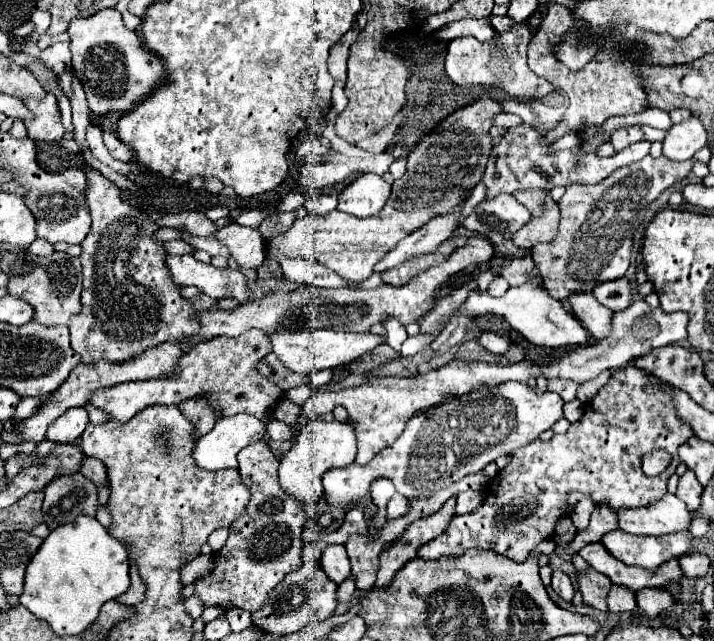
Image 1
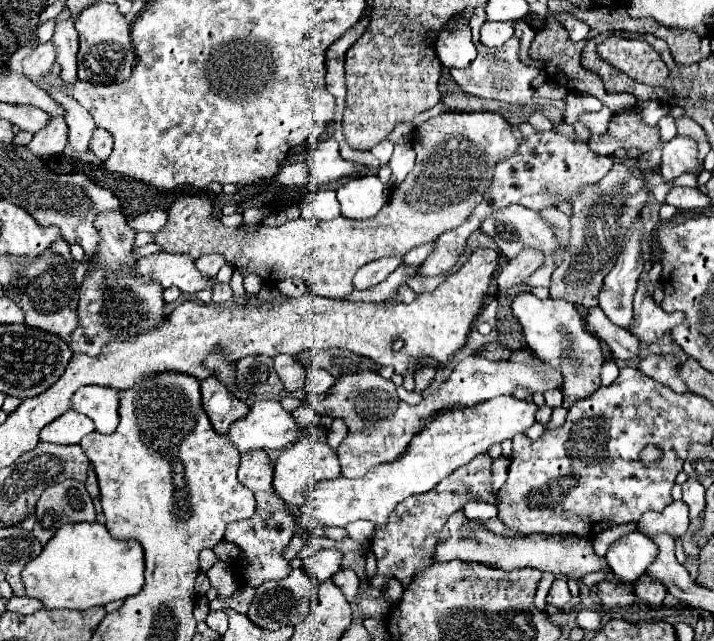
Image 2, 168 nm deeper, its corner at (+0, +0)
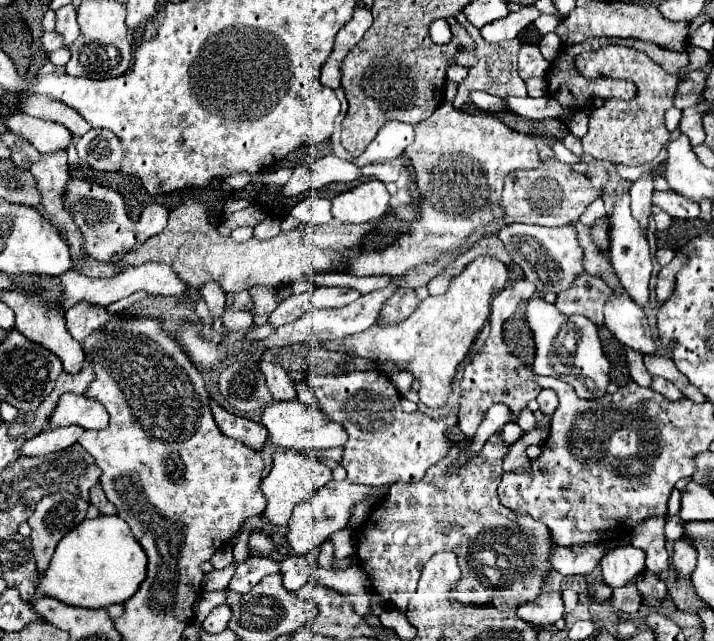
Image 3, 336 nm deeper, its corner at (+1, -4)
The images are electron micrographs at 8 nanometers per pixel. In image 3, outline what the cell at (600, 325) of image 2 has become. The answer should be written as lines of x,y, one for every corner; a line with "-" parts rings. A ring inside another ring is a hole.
623,346
623,352
625,352
625,358
627,358
631,378
641,386
649,386
651,384
651,374
647,372
647,368
643,364
643,354
629,348
629,346

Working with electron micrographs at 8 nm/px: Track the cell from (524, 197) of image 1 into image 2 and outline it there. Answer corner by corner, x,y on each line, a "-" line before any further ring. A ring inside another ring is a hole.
554,206
540,210
540,214
542,214
542,218
546,218
546,220
550,220
554,224
562,246
568,246
570,244
570,218
564,212
560,212
558,208
554,208

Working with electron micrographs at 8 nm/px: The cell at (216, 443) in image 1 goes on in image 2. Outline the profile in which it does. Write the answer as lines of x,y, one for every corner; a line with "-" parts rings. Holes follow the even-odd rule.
266,398
266,400
258,400
250,414
238,422
234,422
230,426
230,432
228,432
228,438
230,442
240,448
240,452
246,452
246,450
254,450
254,448
264,448
264,450
282,450
286,448
288,444
294,444
298,440
302,440
306,436
304,428
296,424
292,412
284,410
282,404
276,400
276,398

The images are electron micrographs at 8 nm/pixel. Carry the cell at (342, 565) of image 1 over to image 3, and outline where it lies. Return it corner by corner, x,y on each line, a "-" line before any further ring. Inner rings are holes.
291,554
281,562
281,574
283,574
283,586
287,590
297,592
307,580
309,576
315,572
317,562
309,562
307,556
297,556

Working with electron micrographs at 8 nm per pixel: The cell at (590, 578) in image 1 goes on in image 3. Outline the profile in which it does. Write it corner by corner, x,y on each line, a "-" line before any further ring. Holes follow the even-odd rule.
629,584
625,588
613,590
609,598
611,606
617,608
623,616
635,616
641,610
641,594
637,592
635,584

